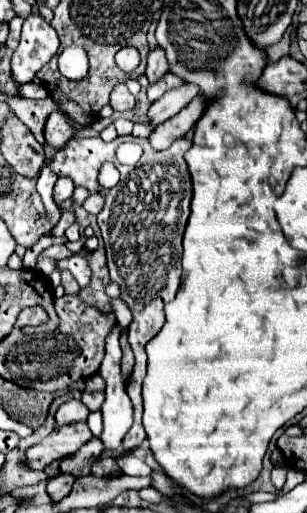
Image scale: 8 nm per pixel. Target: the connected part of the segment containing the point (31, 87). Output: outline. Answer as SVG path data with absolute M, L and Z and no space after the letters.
M28 83L18 89L18 96L31 99L45 99L48 90L41 84Z

